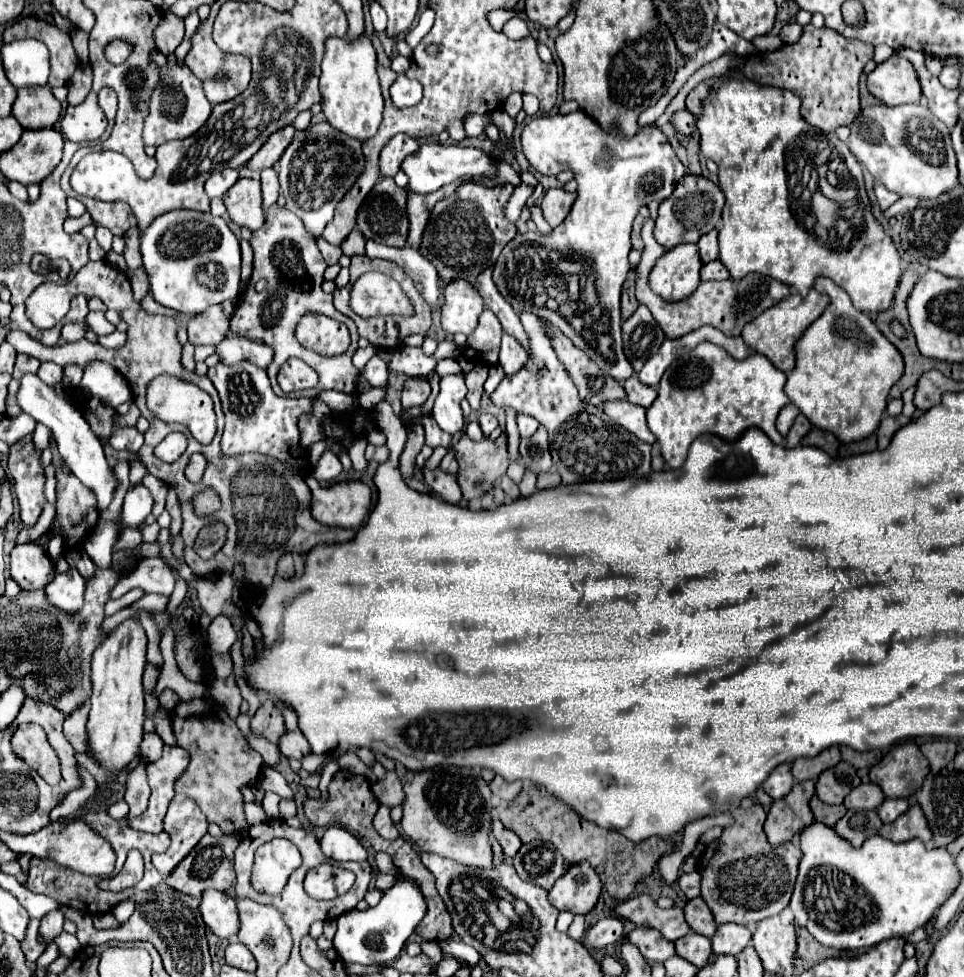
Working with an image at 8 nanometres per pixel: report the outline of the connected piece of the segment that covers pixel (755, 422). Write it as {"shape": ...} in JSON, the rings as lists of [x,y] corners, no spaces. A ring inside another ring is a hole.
{"shape":[[[707,341],[699,343],[693,351],[679,357],[675,363],[669,365],[669,369],[665,371],[665,375],[659,383],[661,403],[657,397],[655,403],[647,409],[647,425],[649,425],[651,433],[657,437],[657,443],[661,445],[661,455],[663,455],[665,463],[671,469],[679,469],[687,459],[689,445],[701,435],[715,435],[723,441],[733,443],[747,429],[757,427],[773,443],[781,443],[783,437],[775,429],[775,419],[777,419],[781,407],[789,403],[787,395],[783,393],[785,379],[787,377],[781,371],[775,371],[775,367],[771,367],[771,363],[767,363],[767,359],[763,359],[763,355],[749,355],[747,359],[739,361],[739,359],[733,359],[727,351],[723,351],[723,347],[717,347]]]}

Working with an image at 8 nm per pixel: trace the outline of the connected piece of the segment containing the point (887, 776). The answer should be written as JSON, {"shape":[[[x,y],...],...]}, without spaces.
{"shape":[[[917,743],[895,745],[877,765],[871,767],[871,783],[879,785],[887,799],[909,799],[925,781],[929,763]]]}

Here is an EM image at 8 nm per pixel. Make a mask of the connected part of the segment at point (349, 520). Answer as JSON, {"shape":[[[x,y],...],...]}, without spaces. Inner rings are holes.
{"shape":[[[311,475],[305,479],[313,499],[311,515],[327,527],[359,529],[371,507],[371,489],[361,481],[321,487]]]}

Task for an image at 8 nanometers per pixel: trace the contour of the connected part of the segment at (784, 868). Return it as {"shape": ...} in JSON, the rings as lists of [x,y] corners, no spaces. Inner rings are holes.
{"shape":[[[759,803],[751,809],[735,807],[729,813],[733,825],[723,827],[723,835],[715,841],[713,853],[701,859],[701,897],[711,909],[717,925],[737,923],[753,927],[753,923],[779,915],[789,905],[803,853],[799,845],[793,843],[781,847],[771,847],[767,843],[763,831],[767,815]]]}

